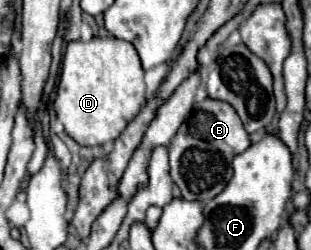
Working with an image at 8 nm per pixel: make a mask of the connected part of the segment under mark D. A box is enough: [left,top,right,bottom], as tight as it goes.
[54,38,146,146]

